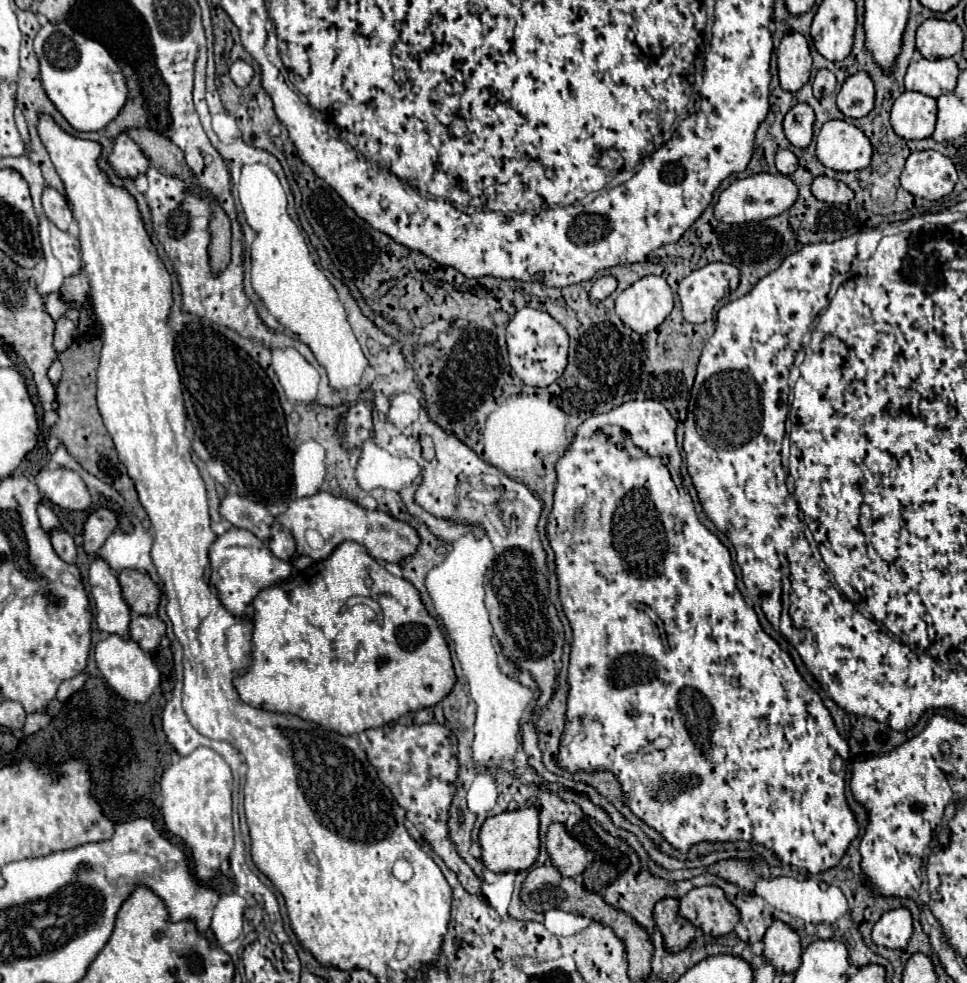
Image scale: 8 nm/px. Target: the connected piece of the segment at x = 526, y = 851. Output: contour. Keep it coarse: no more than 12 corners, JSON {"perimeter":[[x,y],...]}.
{"perimeter":[[534,807],[488,817],[480,861],[526,871],[540,849]]}

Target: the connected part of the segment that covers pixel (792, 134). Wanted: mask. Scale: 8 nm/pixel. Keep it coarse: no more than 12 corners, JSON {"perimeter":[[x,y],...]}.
{"perimeter":[[798,103],[784,117],[794,147],[810,145],[814,111]]}

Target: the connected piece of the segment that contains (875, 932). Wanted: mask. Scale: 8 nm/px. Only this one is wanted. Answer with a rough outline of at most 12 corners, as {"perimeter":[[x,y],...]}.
{"perimeter":[[900,907],[872,927],[872,941],[904,949],[912,935],[912,915]]}

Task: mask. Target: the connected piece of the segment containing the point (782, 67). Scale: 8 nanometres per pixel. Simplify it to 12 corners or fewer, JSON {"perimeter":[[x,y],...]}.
{"perimeter":[[800,33],[778,47],[780,87],[796,93],[810,79],[812,57]]}

